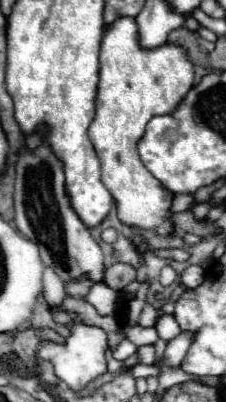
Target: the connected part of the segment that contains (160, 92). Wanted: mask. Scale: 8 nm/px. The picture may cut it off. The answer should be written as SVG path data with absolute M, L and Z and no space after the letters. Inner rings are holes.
M121 18L111 24L111 28L105 30L101 40L101 54L99 54L99 86L97 86L97 112L95 120L89 126L89 138L95 146L95 152L101 160L101 182L111 192L115 206L117 206L117 218L127 224L141 230L153 230L159 236L171 236L175 234L175 224L171 220L171 204L173 204L173 192L169 192L141 162L137 144L145 136L145 126L155 116L173 114L177 106L183 102L187 92L193 86L193 64L187 60L181 46L175 44L163 44L161 48L143 50L139 48L137 38L137 24L133 18Z

